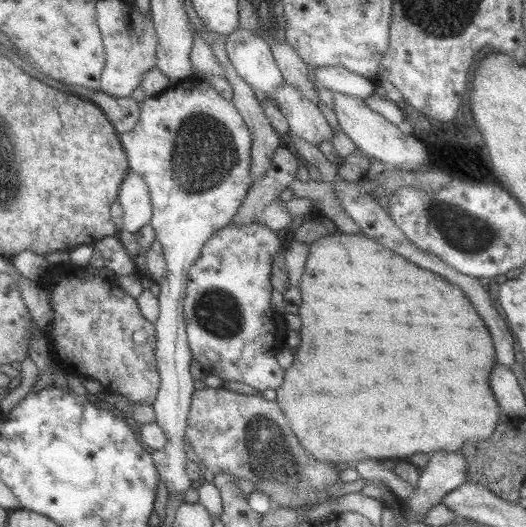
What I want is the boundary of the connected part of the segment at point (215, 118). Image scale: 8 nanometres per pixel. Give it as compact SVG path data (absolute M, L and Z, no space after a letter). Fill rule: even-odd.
M189 76L176 86L169 87L152 97L144 97L139 102L139 116L135 126L127 132L118 134L118 140L128 160L128 170L141 176L147 186L151 203L151 220L155 238L161 245L161 256L165 259L163 278L159 285L159 314L153 323L155 327L155 364L159 375L159 388L153 404L152 422L157 423L165 433L165 446L152 451L150 456L158 472L158 478L166 487L168 498L183 496L189 485L195 485L187 476L185 465L187 457L185 449L185 427L190 409L193 378L189 373L189 362L192 358L186 339L185 321L182 312L183 298L187 286L187 271L191 263L200 255L203 243L216 230L229 224L235 210L241 206L245 194L249 190L249 164L251 134L237 112L232 101L225 100L215 90L201 83L199 78Z

